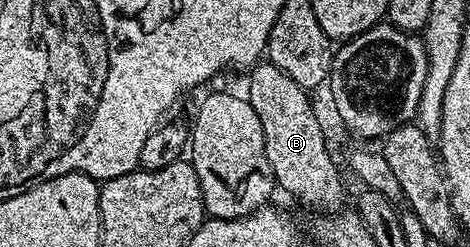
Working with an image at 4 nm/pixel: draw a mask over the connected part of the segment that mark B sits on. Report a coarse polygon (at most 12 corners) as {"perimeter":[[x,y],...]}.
{"perimeter":[[269,61],[248,98],[274,182],[314,213],[346,187],[307,88]]}

